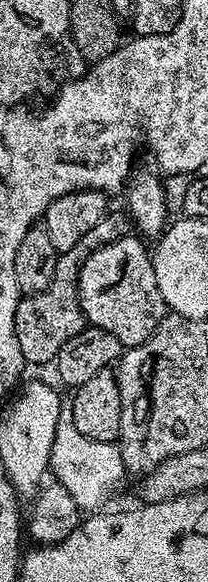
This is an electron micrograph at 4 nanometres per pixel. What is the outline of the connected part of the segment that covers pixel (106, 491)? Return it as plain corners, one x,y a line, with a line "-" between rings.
61,416
52,448
52,464
50,473
55,484
66,487
70,495
74,495
74,503
82,511
96,511
100,505
120,485
120,480
126,477
124,460
120,454
119,444
110,441
95,441
86,439
78,427
74,427
71,416

